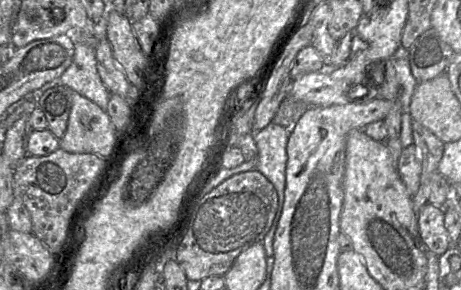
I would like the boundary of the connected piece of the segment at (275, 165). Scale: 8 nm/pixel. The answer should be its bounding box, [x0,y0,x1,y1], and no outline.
[254,122,288,258]

